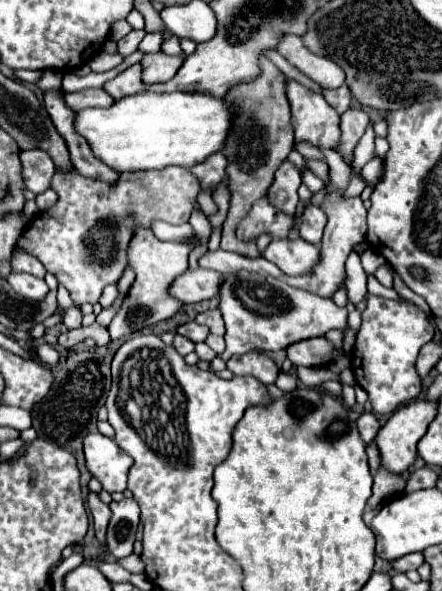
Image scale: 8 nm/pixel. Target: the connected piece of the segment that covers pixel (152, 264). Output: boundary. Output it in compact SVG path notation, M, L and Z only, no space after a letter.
M136 226L134 236L128 246L128 266L134 270L136 280L124 298L124 306L114 316L114 320L108 326L110 338L122 338L136 330L142 330L146 326L154 326L162 320L172 318L176 312L182 310L182 302L176 298L170 298L170 282L178 278L178 274L184 274L188 268L188 257L191 252L189 244L184 242L164 242L154 236L152 230L146 230L142 226Z

